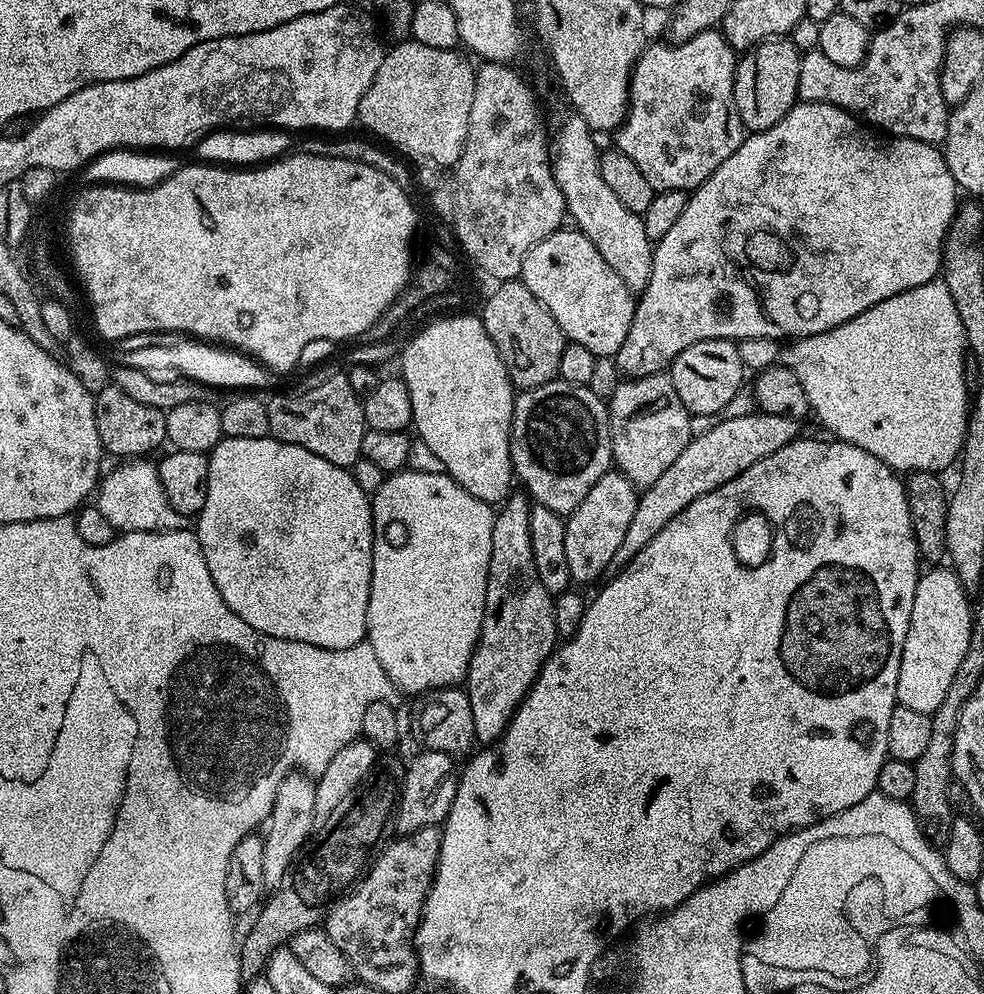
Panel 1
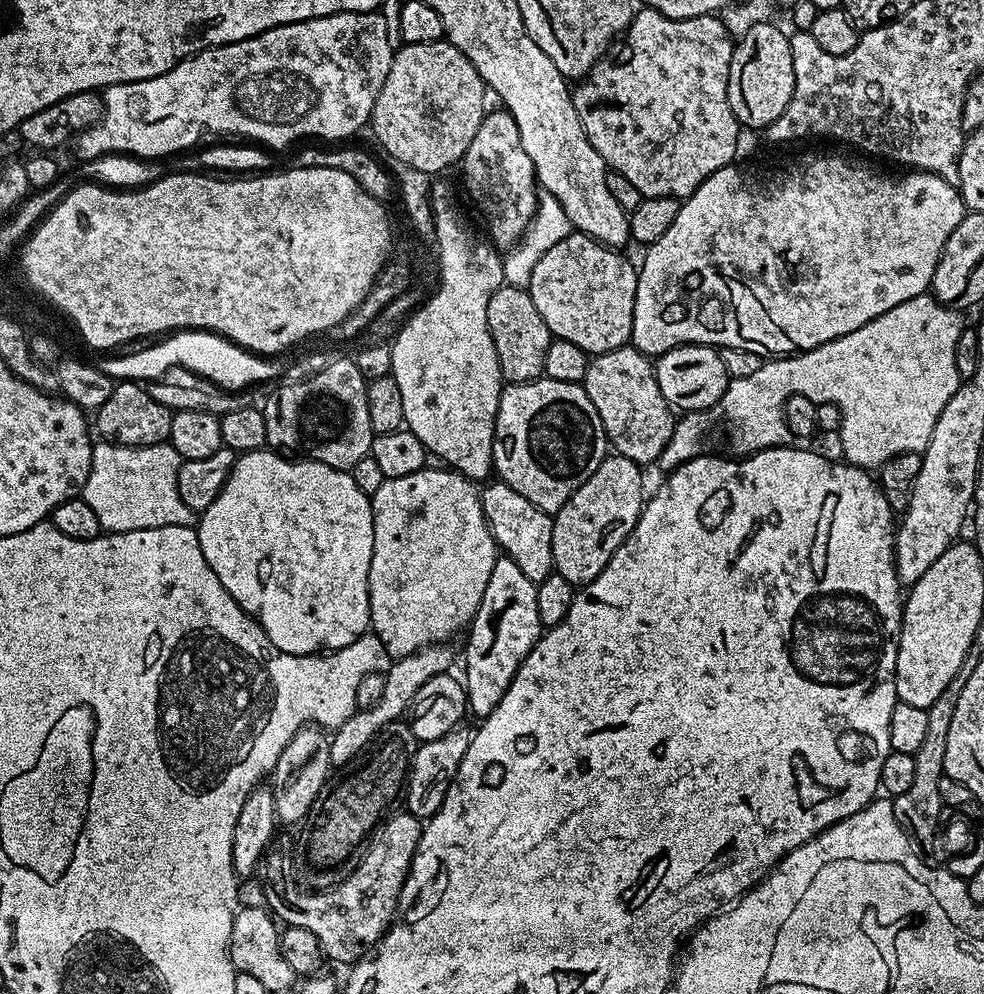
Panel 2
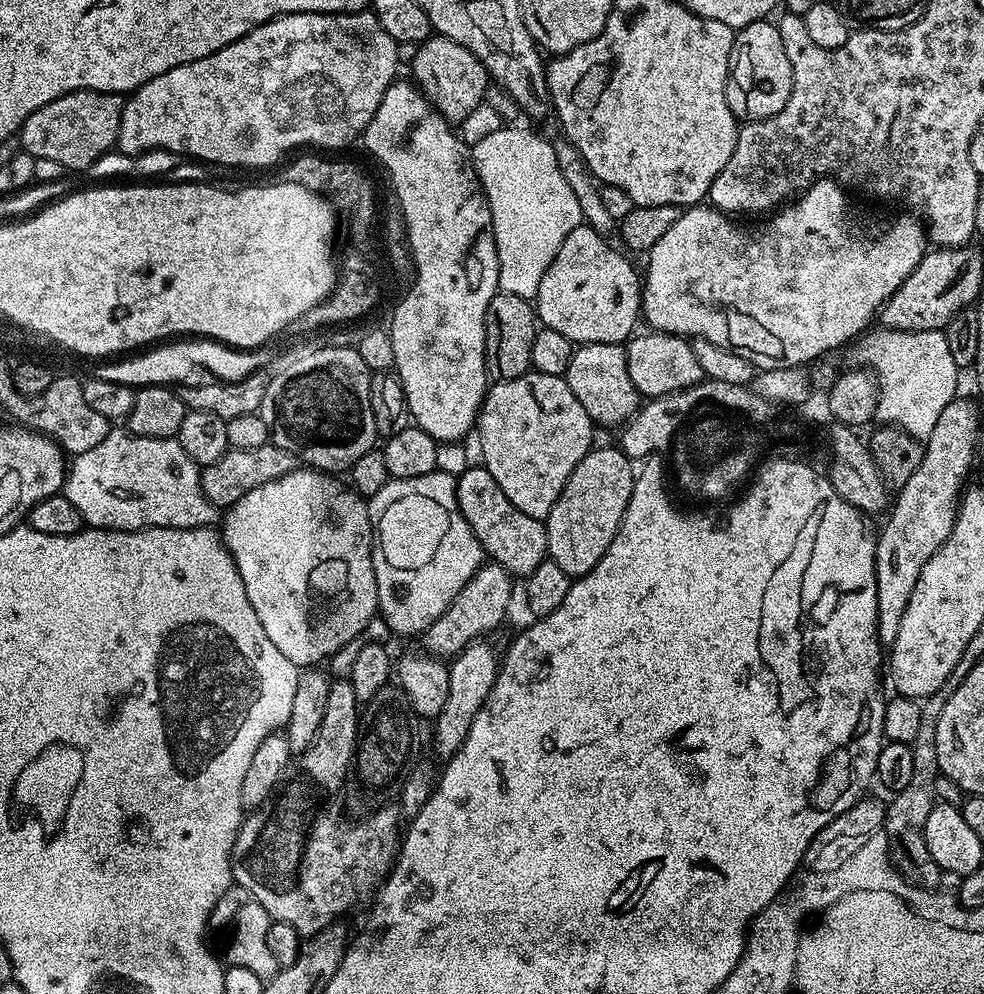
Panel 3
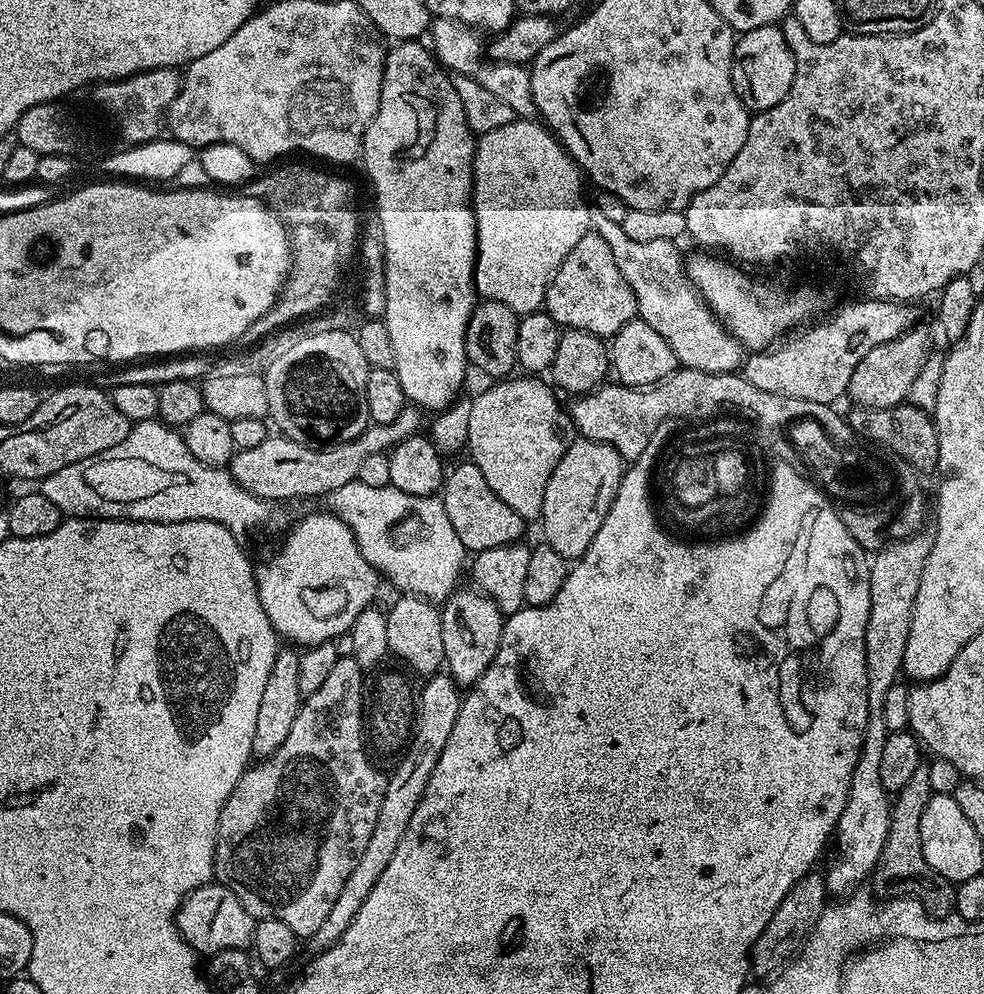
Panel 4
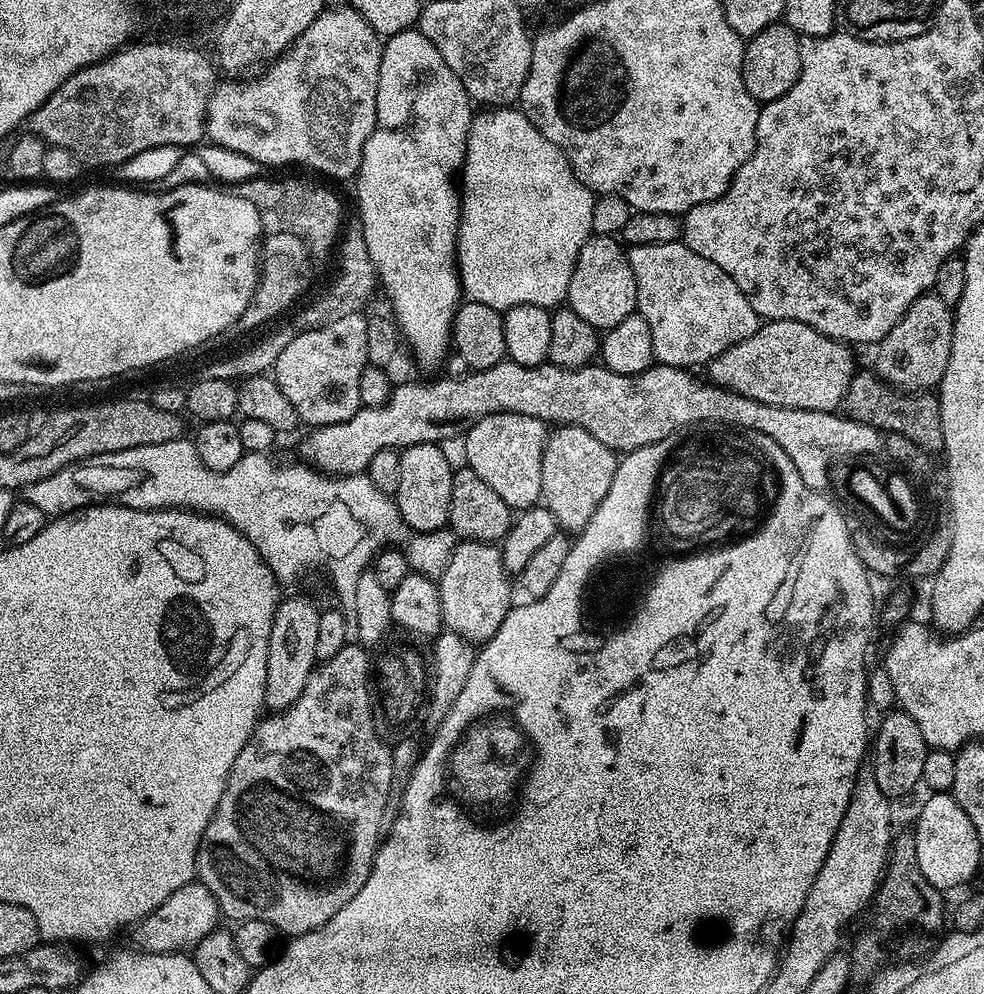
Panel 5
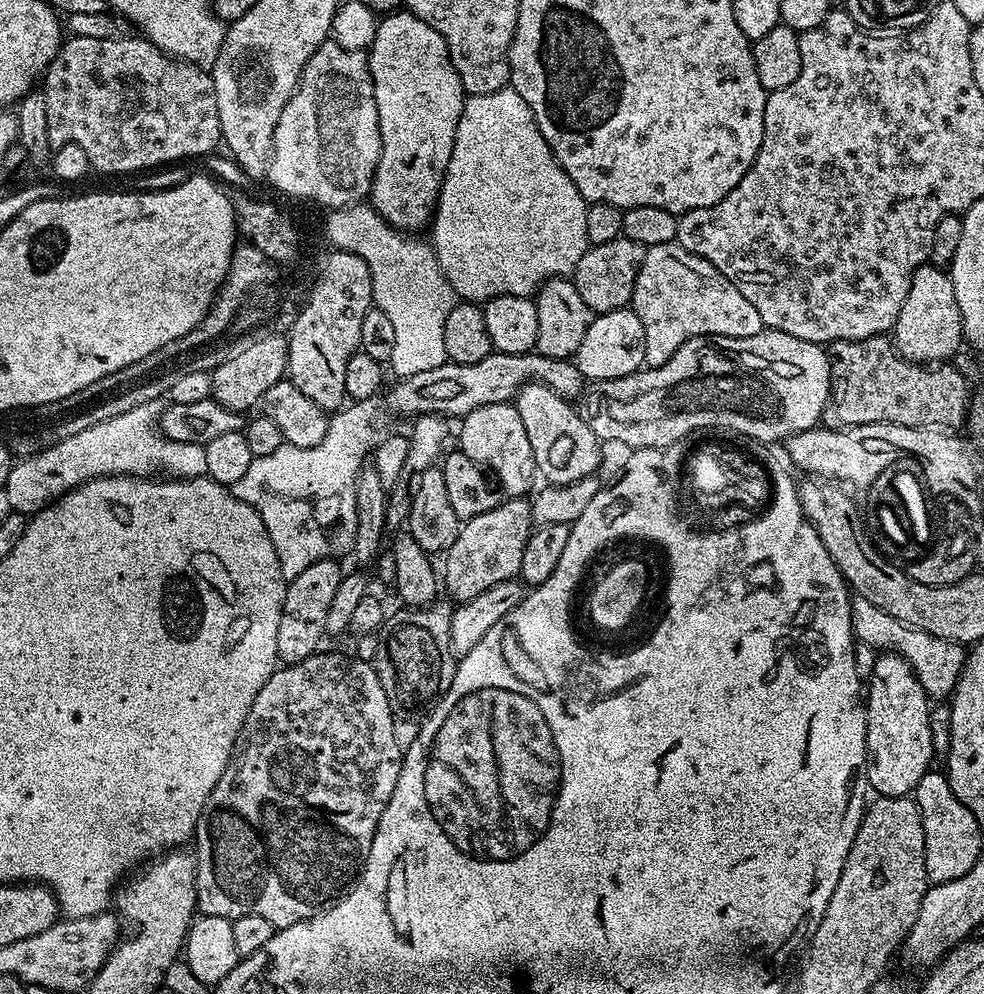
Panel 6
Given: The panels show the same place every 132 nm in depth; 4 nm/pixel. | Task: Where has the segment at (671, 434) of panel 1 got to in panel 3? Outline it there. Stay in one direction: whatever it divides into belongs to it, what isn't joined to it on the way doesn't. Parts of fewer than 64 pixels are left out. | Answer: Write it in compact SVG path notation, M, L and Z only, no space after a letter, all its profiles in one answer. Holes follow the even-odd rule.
M624 344L579 345L572 353L570 366L563 377L568 381L574 398L582 402L582 410L590 414L593 425L622 426L640 411L642 397L634 382L630 382L628 349Z

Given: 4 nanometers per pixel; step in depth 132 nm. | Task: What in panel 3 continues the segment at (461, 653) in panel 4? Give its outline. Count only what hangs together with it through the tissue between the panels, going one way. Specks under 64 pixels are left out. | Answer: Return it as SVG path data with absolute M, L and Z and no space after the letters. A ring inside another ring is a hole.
M477 642L466 646L460 653L451 657L448 664L450 674L450 694L446 694L446 706L442 706L440 715L435 717L436 752L441 761L446 762L466 742L466 734L470 734L470 726L474 726L474 718L478 718L478 710L486 702L490 690L496 681L498 671L498 652L488 642Z

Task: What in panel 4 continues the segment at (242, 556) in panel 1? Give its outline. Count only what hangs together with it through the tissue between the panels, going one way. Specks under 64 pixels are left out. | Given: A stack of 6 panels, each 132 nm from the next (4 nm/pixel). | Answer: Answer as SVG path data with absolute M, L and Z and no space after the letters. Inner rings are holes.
M331 510L312 512L304 516L284 536L280 549L265 562L256 568L256 585L266 610L266 618L270 618L272 628L277 637L284 636L293 645L311 646L326 643L339 638L344 633L351 633L354 622L362 610L373 607L377 595L372 592L375 582L379 579L372 575L374 569L366 558L362 558L362 550L346 522L336 517Z

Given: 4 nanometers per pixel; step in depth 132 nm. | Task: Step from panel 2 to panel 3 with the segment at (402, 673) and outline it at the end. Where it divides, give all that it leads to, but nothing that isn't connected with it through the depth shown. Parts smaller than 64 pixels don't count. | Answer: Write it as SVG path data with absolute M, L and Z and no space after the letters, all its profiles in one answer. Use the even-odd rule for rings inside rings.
M485 562L480 569L458 590L454 602L448 609L422 633L423 651L436 658L451 658L466 646L477 643L487 632L492 632L504 620L508 607L512 604L512 584L514 578L501 564Z

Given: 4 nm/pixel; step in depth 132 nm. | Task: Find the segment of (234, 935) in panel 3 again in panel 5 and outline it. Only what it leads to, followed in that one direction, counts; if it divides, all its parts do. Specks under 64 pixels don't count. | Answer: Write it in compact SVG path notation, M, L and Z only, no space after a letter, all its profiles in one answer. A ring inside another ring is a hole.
M193 882L182 886L182 890L174 890L162 906L135 925L135 947L149 954L188 954L196 949L202 938L206 938L206 934L216 931L221 924L222 913L214 894L210 894L204 884Z

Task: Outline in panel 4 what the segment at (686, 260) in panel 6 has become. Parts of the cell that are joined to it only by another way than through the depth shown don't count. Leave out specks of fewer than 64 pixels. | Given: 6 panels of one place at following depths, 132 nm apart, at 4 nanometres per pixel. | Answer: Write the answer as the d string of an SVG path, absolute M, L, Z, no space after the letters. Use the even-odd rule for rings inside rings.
M593 207L591 231L597 232L606 243L610 245L610 251L614 254L614 262L618 265L618 270L622 270L622 278L634 290L636 299L636 310L639 319L650 326L650 330L658 330L662 338L666 338L670 348L674 350L677 365L680 368L689 368L690 370L702 370L706 374L726 374L727 372L736 372L743 365L746 359L746 349L723 324L711 310L708 304L701 298L700 293L696 291L694 285L688 280L686 271L686 260L676 249L677 245L671 240L666 242L633 242L622 230L618 222L610 218L605 218L602 210Z

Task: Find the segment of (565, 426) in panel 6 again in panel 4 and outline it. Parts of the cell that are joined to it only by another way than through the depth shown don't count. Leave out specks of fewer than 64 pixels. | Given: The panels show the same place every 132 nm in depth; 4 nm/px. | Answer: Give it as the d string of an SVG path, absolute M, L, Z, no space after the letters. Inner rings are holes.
M583 438L573 439L558 466L554 466L550 482L546 482L539 519L539 523L544 524L543 543L558 550L558 554L569 562L584 556L590 542L594 542L594 534L598 534L602 522L606 522L606 514L618 494L625 471L626 462L614 446Z

